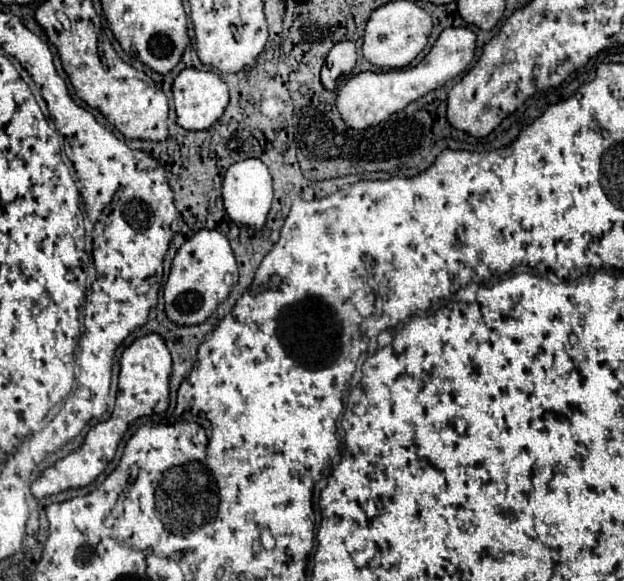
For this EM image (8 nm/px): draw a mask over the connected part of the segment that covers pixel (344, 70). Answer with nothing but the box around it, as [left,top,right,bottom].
[321,42,357,90]

